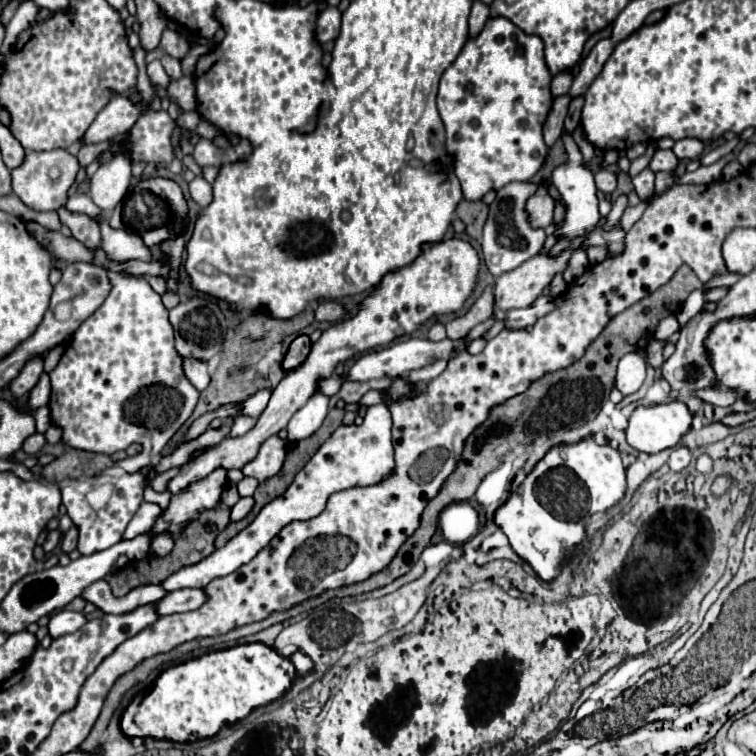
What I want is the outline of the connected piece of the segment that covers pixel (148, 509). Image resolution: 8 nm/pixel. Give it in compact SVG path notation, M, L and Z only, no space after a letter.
M142 503L138 513L128 523L122 539L128 541L128 539L134 539L138 535L150 535L152 527L156 525L156 519L160 517L160 513L162 513L162 509L158 505L154 505L154 503Z

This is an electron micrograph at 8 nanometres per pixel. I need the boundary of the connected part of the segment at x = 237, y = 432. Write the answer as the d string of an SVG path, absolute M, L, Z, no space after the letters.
M240 415L240 417L236 417L236 421L234 421L234 425L232 425L230 437L240 437L240 435L248 433L254 425L256 425L256 419L254 419L254 417L244 417L244 415Z

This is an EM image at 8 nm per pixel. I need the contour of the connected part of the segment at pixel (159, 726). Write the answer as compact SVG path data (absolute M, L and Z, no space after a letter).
M246 643L222 651L212 651L162 671L154 685L140 691L124 709L120 729L126 737L154 737L168 741L196 741L214 737L224 725L232 725L244 719L252 709L282 697L290 689L294 677L296 669L290 659L280 657L274 649L266 647L264 643Z

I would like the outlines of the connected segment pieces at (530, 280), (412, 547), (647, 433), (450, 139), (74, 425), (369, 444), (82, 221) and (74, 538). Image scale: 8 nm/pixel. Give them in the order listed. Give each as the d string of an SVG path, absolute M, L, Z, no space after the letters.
M564 251L562 255L558 257L550 257L550 255L536 255L528 261L524 261L520 267L508 271L508 273L502 273L500 277L496 277L494 281L494 305L496 309L502 309L502 311L508 311L508 309L514 309L514 307L528 307L536 301L536 297L548 287L548 281L556 275L556 273L562 273L566 263L568 263L568 257L572 255L572 251Z
M682 265L682 267L676 271L676 275L672 277L672 281L668 281L666 285L662 285L660 289L656 289L652 295L644 297L644 299L638 301L636 305L628 307L626 311L618 313L618 315L604 327L602 335L598 335L598 337L588 345L588 349L586 349L586 353L582 355L582 359L578 359L576 363L572 363L572 365L566 367L566 369L546 373L544 377L536 379L536 381L528 387L528 391L524 391L524 393L520 393L520 395L514 395L514 397L506 399L506 401L500 403L500 405L494 405L494 407L490 409L486 421L484 421L482 425L478 425L472 435L468 435L468 439L466 439L466 443L464 443L464 449L462 449L462 457L460 457L460 461L458 461L454 473L444 481L444 485L442 485L442 489L438 491L438 495L428 501L428 505L426 505L426 509L424 509L424 513L422 513L422 517L420 517L420 527L418 527L418 529L410 535L410 539L398 549L396 557L390 561L388 567L384 567L382 571L370 575L366 581L340 587L338 591L336 591L336 589L334 589L334 591L324 591L324 593L318 595L318 597L306 599L306 601L302 601L302 603L298 603L298 605L294 605L294 607L290 607L290 609L286 609L286 611L276 611L276 613L268 615L268 617L262 619L262 621L236 627L236 629L232 629L232 631L228 631L228 633L224 633L224 635L220 635L220 637L204 637L204 639L186 641L186 643L174 647L174 649L168 651L168 653L162 653L162 655L154 655L154 657L150 657L150 659L144 659L140 665L136 665L132 671L124 673L124 675L112 685L112 689L110 689L110 693L108 693L108 697L106 697L106 701L104 701L104 707L102 707L102 713L100 713L98 721L94 723L90 735L84 739L84 743L78 747L78 751L90 753L90 751L94 751L94 749L100 745L100 739L102 739L102 735L104 735L104 731L106 731L106 725L108 725L108 721L110 721L114 709L118 707L122 695L124 695L132 685L144 681L156 667L174 663L174 661L178 661L182 655L186 655L186 653L190 653L190 651L194 651L194 649L200 649L200 647L212 647L212 645L222 643L222 641L232 641L232 639L240 639L240 637L246 637L246 635L254 635L254 633L258 633L258 631L262 631L262 629L266 629L266 627L270 627L270 625L274 625L274 623L280 623L280 621L290 619L290 617L294 617L294 615L298 615L298 613L302 613L302 611L308 611L308 609L312 609L312 607L324 603L324 601L330 599L330 597L348 597L348 595L360 595L360 593L372 591L372 589L376 589L376 587L382 587L382 585L394 581L396 577L404 575L406 571L410 571L410 567L418 561L422 549L430 543L430 537L432 537L434 531L436 531L438 515L440 515L440 511L442 511L446 505L450 505L452 501L468 501L468 499L476 493L476 489L478 489L480 481L484 479L484 475L490 473L490 471L500 463L500 459L502 459L508 451L512 451L518 443L530 443L530 441L532 441L532 435L550 433L550 431L556 431L556 429L570 429L570 427L576 427L576 425L580 425L580 423L592 419L592 417L596 415L600 403L608 397L608 393L610 393L610 389L612 389L612 385L614 385L616 365L618 365L620 357L626 355L626 353L630 353L630 351L638 351L638 349L642 349L644 345L648 345L648 341L654 337L654 329L656 329L658 321L664 319L664 317L668 317L670 313L674 315L674 313L680 309L680 305L686 301L686 297L690 295L690 291L692 291L692 289L702 289L702 287L704 287L702 281L692 273L692 269L690 269L688 265Z
M670 401L660 405L640 405L628 419L626 439L644 453L658 453L668 447L676 447L682 435L690 429L692 413L682 401Z
M504 17L488 19L482 33L476 39L468 39L456 61L444 71L438 91L438 111L446 125L448 153L456 153L456 177L468 201L482 199L490 189L500 189L512 181L528 181L538 173L546 157L542 125L552 107L550 81L552 75L544 65L540 37L520 33Z
M108 271L108 279L112 289L106 301L78 327L62 359L54 371L50 371L50 411L52 423L64 429L62 441L70 447L112 455L114 451L128 449L132 443L142 443L142 453L120 461L120 467L126 473L136 473L162 455L166 443L192 415L200 395L180 369L182 357L174 349L174 333L168 321L168 309L162 305L160 295L154 293L148 281L142 277L124 277Z
M384 403L368 407L362 425L340 425L330 439L316 451L316 455L304 465L304 469L296 475L292 485L286 489L284 495L276 497L262 511L256 519L242 529L236 537L232 537L222 549L216 549L212 555L202 559L196 565L188 565L164 581L164 589L176 591L184 587L204 587L208 581L220 575L228 575L236 571L240 565L248 563L268 541L288 523L292 521L306 521L324 511L326 499L342 489L354 485L374 485L382 481L392 471L392 437L390 437L390 411Z
M64 207L58 209L58 215L60 215L62 223L70 227L72 235L78 241L82 241L88 249L98 251L98 241L100 241L98 233L100 233L100 227L96 225L96 221L92 221L86 215L80 215L80 213L68 213Z
M72 525L66 533L64 533L64 539L62 539L62 547L66 553L74 551L76 549L76 543L78 543L78 527Z

